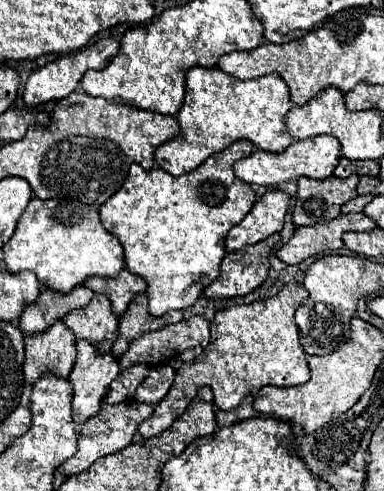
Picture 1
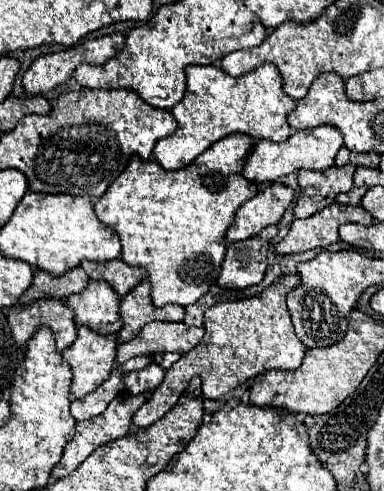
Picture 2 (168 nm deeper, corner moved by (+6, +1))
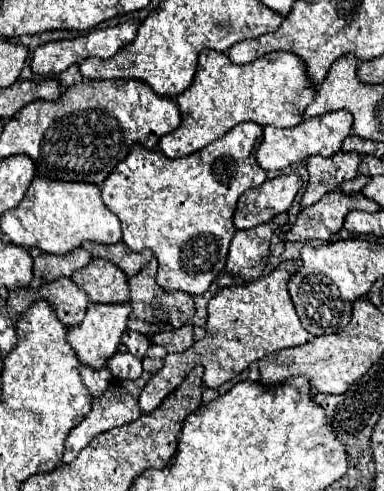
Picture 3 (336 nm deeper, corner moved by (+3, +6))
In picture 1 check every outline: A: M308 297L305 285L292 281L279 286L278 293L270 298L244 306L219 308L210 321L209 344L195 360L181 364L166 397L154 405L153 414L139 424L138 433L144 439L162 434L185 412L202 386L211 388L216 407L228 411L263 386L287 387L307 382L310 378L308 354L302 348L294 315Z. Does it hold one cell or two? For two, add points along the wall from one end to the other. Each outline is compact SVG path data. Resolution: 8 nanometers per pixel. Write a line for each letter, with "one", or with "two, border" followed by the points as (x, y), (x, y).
A: one

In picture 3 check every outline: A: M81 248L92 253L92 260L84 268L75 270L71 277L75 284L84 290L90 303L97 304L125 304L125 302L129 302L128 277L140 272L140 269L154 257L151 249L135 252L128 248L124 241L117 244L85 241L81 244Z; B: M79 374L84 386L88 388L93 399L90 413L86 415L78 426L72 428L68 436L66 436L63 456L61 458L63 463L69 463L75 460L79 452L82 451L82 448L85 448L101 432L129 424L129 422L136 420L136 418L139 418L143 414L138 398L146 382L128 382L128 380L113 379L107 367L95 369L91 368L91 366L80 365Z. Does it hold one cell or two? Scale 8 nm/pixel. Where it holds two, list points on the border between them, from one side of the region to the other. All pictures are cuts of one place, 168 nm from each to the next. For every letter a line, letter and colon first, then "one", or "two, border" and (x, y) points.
A: two, border (93, 257), (109, 259), (129, 276)
B: two, border (113, 379), (103, 392), (93, 397)

